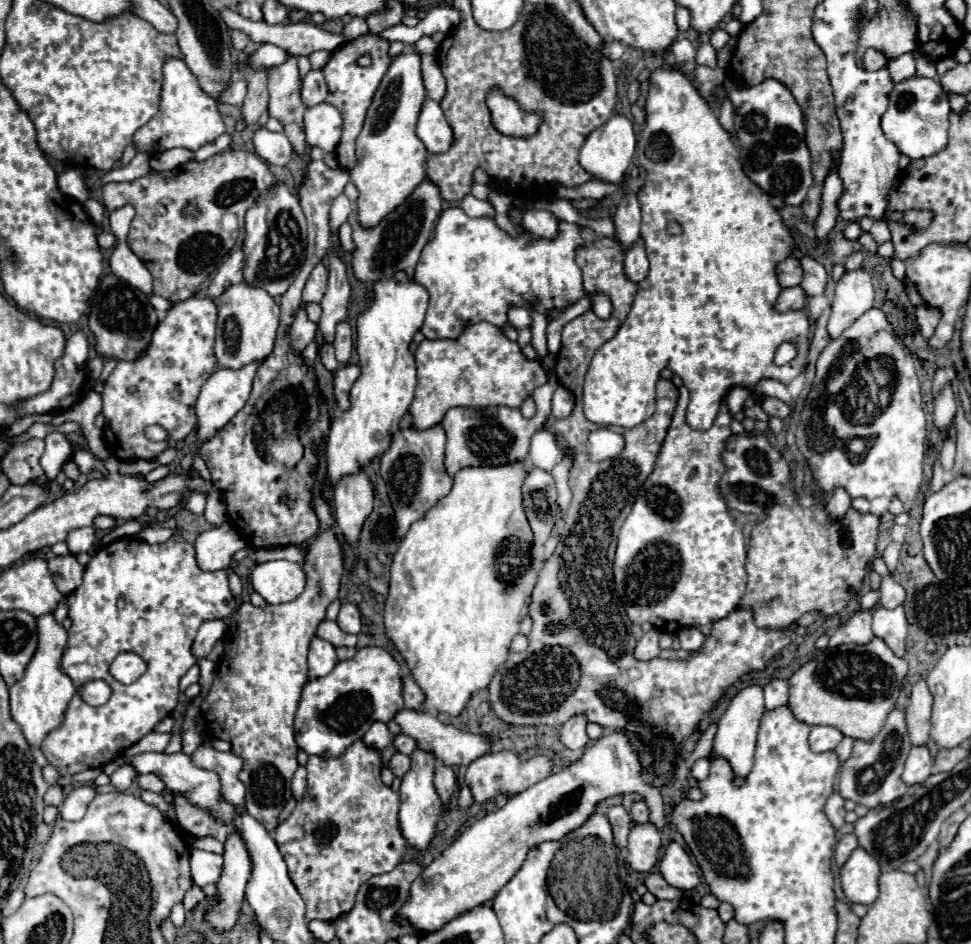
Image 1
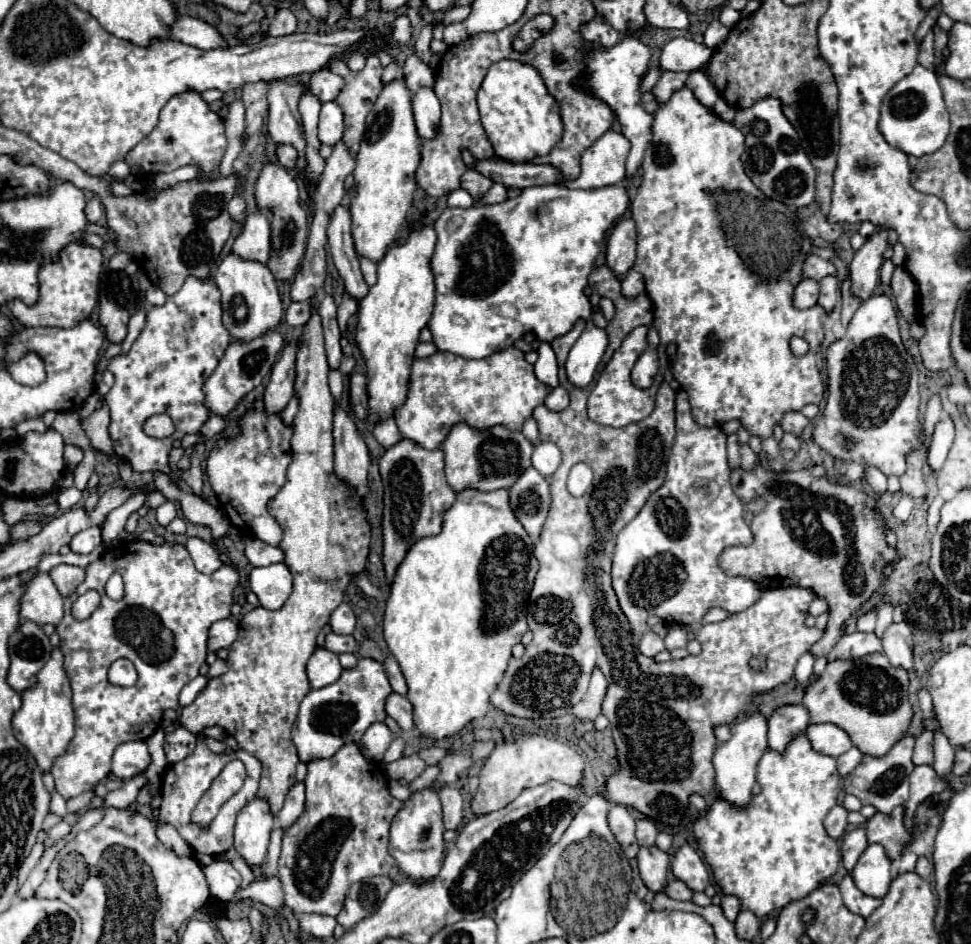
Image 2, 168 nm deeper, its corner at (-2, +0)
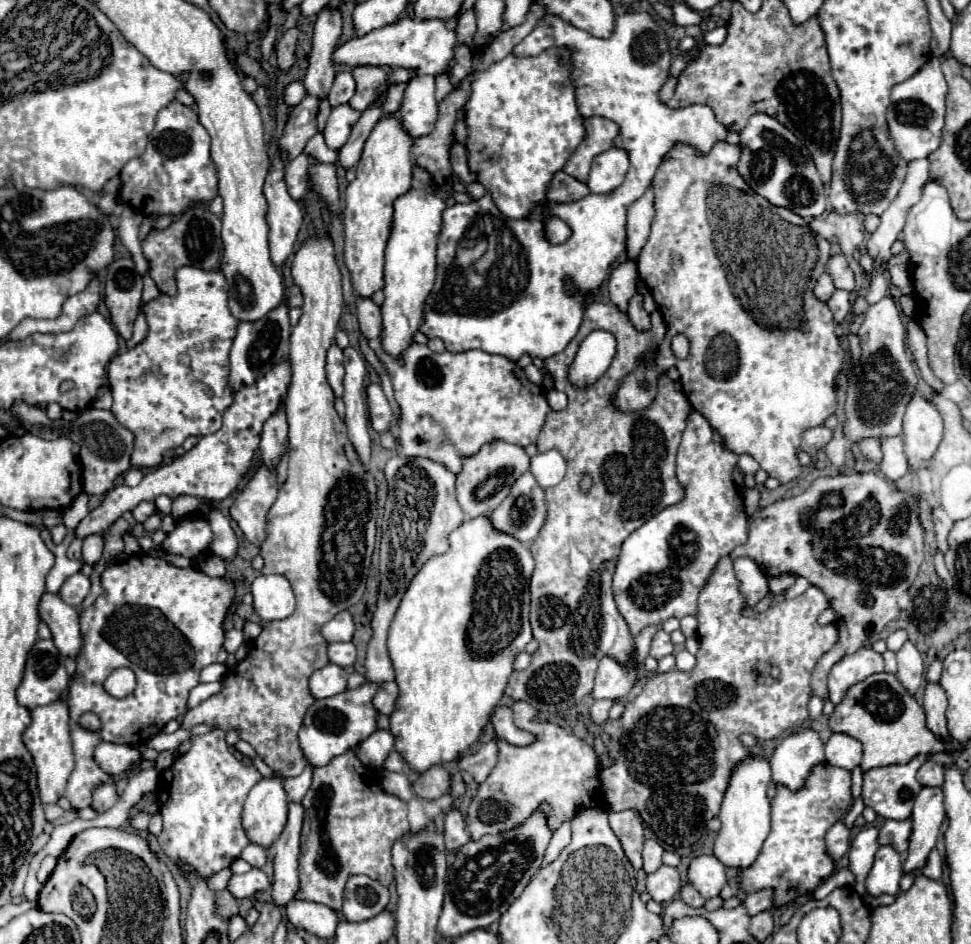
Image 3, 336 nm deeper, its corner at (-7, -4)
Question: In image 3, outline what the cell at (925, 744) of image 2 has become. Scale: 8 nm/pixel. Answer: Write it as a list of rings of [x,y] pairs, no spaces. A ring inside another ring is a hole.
[[[925,761],[921,765],[921,769],[917,771],[917,781],[921,785],[929,785],[929,787],[941,787],[943,785],[943,765],[935,763],[935,761]]]

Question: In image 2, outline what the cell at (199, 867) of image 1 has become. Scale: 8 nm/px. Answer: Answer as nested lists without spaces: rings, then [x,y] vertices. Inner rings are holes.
[[[214,861],[212,865],[204,867],[204,875],[208,879],[212,897],[216,897],[224,903],[228,903],[232,899],[232,895],[236,893],[236,889],[242,883],[240,873],[226,861]]]

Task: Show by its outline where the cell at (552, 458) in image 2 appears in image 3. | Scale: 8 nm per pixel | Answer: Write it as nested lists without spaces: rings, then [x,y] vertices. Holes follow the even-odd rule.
[[[549,449],[531,457],[531,473],[543,489],[557,485],[565,477],[565,471],[567,463],[557,449]]]

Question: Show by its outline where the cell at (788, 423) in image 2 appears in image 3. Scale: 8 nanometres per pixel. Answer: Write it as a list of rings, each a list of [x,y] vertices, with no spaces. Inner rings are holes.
[[[819,425],[811,427],[801,437],[801,451],[807,451],[809,455],[815,455],[819,449],[825,447],[825,443],[831,439],[831,429]]]

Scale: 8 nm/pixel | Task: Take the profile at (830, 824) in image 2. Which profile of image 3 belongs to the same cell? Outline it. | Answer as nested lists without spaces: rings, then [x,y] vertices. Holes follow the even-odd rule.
[[[837,821],[829,831],[827,831],[827,851],[829,855],[837,861],[841,859],[847,849],[849,849],[849,837],[851,837],[851,829],[843,823],[843,821]]]

